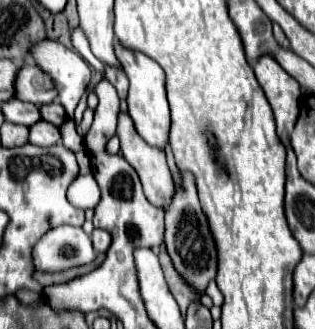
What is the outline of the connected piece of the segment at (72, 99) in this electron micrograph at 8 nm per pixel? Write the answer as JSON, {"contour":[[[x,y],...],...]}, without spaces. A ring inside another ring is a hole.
{"contour":[[[46,40],[44,44],[36,46],[32,56],[36,58],[38,66],[52,76],[54,84],[58,86],[60,104],[66,108],[68,116],[74,118],[74,108],[84,96],[92,76],[90,66],[80,54],[54,40]]]}

